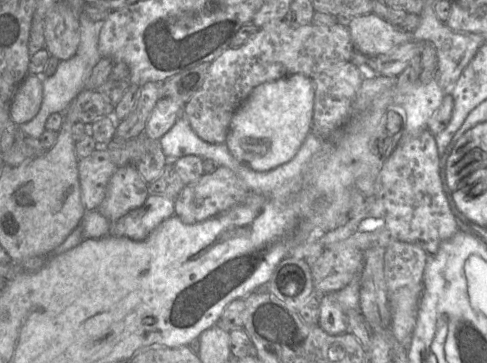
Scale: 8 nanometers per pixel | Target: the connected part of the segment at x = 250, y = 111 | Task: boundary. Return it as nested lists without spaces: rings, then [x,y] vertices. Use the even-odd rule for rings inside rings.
[[[302,74],[258,85],[234,112],[226,146],[239,162],[255,171],[271,171],[289,162],[312,132],[313,101],[313,80]]]

